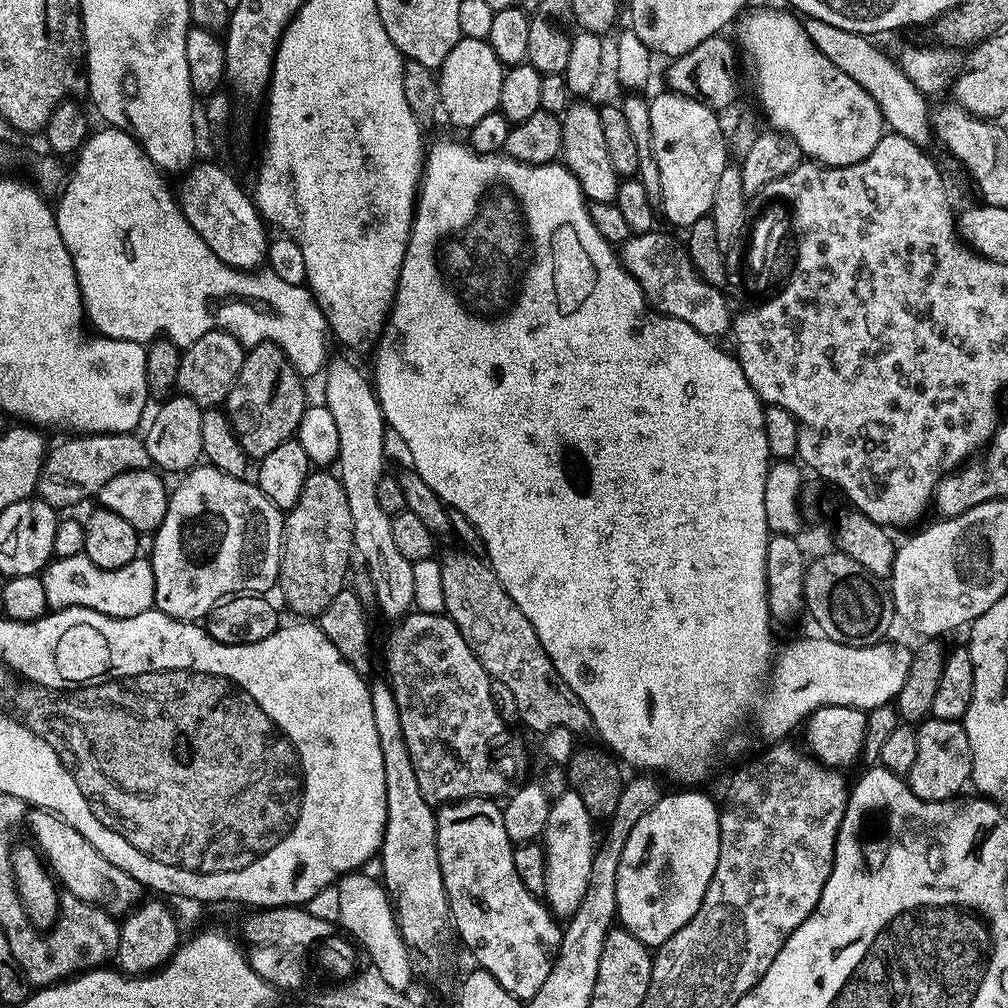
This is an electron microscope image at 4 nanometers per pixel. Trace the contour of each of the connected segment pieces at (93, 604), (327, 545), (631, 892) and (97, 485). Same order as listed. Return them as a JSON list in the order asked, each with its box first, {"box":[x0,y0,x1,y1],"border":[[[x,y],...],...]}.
[{"box":[42,555,156,618],"border":[[[86,555],[53,559],[42,573],[49,609],[89,608],[114,618],[134,618],[134,614],[153,611],[156,603],[154,570],[148,558],[137,558],[118,570],[94,566]]]},{"box":[278,470,354,618],"border":[[[332,470],[309,471],[298,502],[293,508],[287,509],[284,518],[284,553],[280,556],[278,592],[284,595],[289,610],[297,612],[300,618],[319,618],[329,611],[335,605],[332,603],[339,598],[340,591],[346,588],[350,576],[348,563],[352,556],[354,560],[350,505],[346,503],[346,490],[342,490],[339,475]]]},{"box":[616,790,720,946],"border":[[[680,790],[661,795],[660,801],[646,814],[642,814],[638,826],[630,830],[630,838],[626,838],[626,846],[622,850],[622,862],[618,866],[618,890],[616,891],[616,914],[619,923],[634,938],[643,944],[659,946],[669,940],[694,914],[698,914],[698,906],[702,906],[702,898],[706,898],[706,890],[710,886],[710,878],[714,878],[714,870],[718,866],[718,850],[720,849],[720,808],[704,792],[700,790]]]},{"box":[36,432,150,510],"border":[[[131,432],[76,434],[47,449],[40,481],[36,484],[39,499],[57,510],[96,498],[102,486],[123,472],[147,469],[150,461],[143,439]]]}]

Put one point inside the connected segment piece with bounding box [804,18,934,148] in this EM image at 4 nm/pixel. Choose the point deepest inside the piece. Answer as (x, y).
(905, 112)

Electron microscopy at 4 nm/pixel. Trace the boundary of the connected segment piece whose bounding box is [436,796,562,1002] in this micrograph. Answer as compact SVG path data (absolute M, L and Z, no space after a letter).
M482 796L455 800L453 804L443 805L436 812L436 841L438 862L459 943L461 940L472 951L473 958L480 963L477 965L483 971L494 974L494 978L498 978L498 982L502 982L502 986L509 990L510 994L514 994L521 1002L532 1000L554 966L562 928L547 903L533 896L530 890L526 890L522 878L518 878L512 853L514 845L506 834L501 805L495 799Z

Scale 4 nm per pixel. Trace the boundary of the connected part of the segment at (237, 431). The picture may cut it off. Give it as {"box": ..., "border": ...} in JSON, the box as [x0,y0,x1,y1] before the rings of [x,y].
{"box":[226,341,306,461],"border":[[[266,341],[245,351],[244,365],[226,401],[226,415],[242,450],[253,461],[263,460],[270,450],[295,437],[306,407],[304,384],[278,345]]]}

